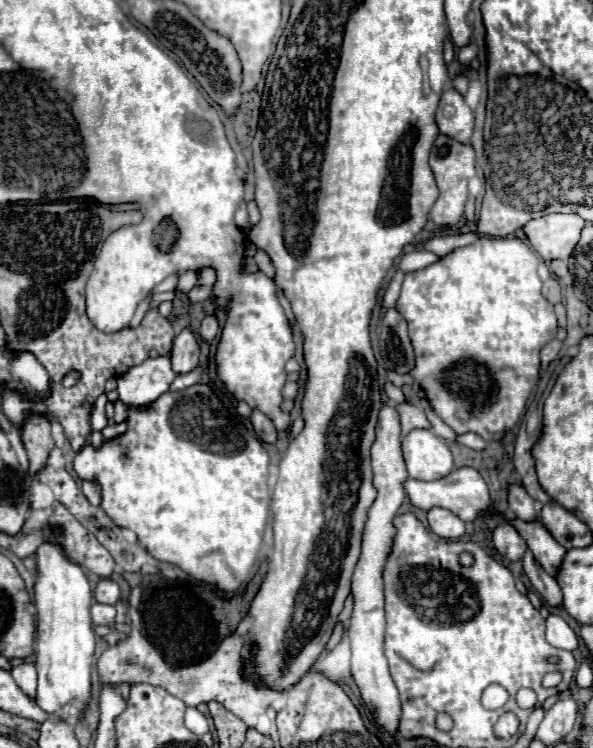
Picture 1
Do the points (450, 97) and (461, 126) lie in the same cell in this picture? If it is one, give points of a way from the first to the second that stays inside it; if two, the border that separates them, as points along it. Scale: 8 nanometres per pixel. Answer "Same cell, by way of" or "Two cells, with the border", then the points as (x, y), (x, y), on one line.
Same cell, by way of (461, 109)

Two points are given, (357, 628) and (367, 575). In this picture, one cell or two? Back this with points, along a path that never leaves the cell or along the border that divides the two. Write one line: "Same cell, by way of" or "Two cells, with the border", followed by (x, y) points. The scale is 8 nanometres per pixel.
Same cell, by way of (359, 615)

